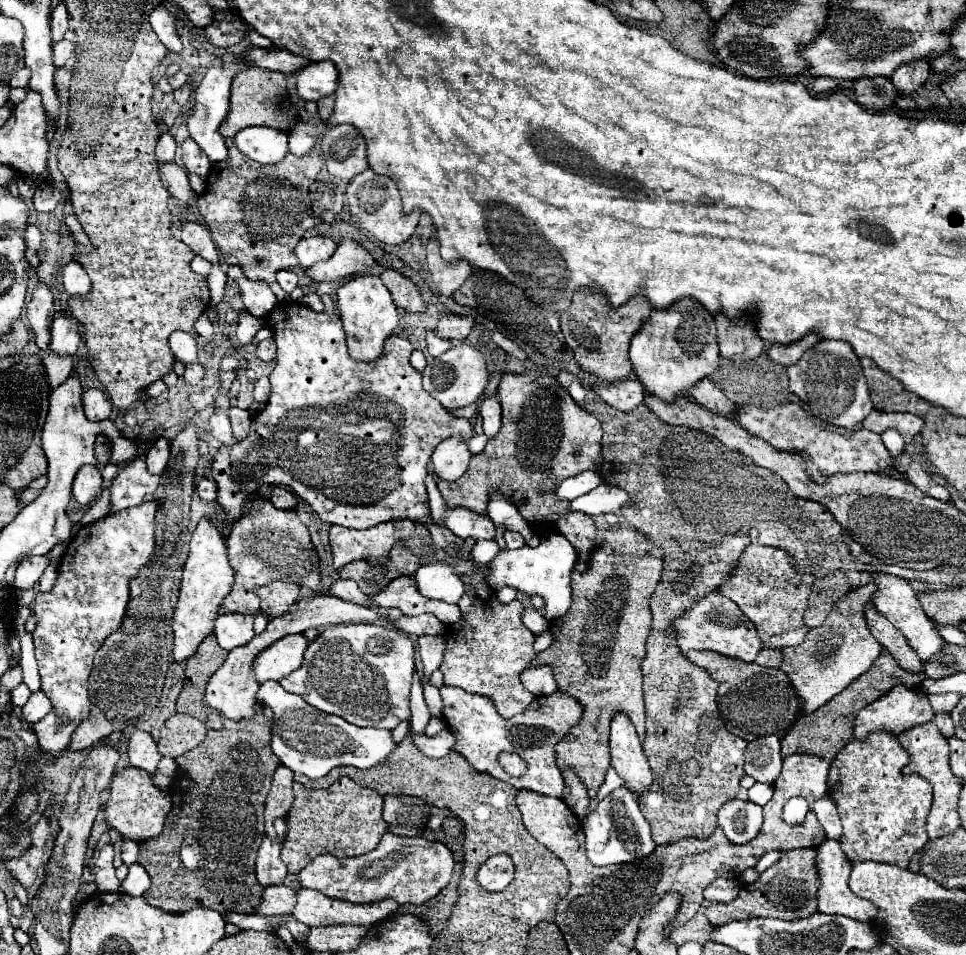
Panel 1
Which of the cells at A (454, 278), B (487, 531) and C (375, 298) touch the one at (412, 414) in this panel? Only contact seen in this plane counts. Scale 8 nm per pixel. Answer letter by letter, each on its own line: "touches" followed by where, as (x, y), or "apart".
A: apart
B: touches (439, 523)
C: touches (346, 341)

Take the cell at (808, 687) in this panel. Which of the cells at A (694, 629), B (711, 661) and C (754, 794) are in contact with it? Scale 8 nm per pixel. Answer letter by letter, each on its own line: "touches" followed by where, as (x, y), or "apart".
A: touches (800, 643)
B: touches (792, 688)
C: apart

